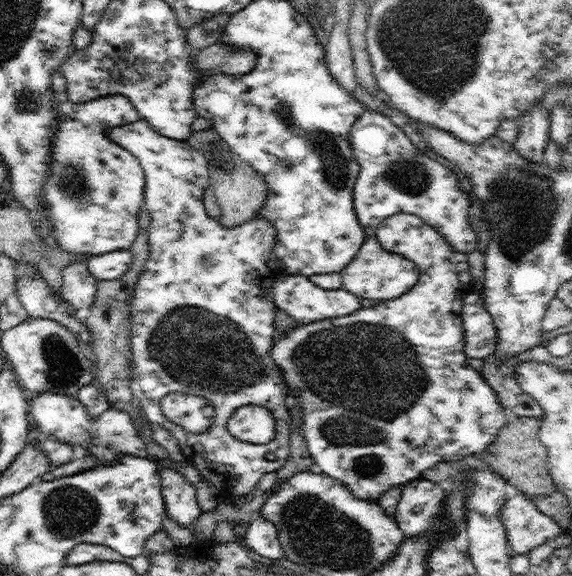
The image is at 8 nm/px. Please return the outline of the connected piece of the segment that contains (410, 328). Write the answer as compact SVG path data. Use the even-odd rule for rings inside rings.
M399 212L383 220L377 228L376 236L382 248L401 254L416 264L419 268L419 279L415 286L398 298L383 301L383 303L369 308L362 307L360 310L340 318L317 320L310 324L297 323L296 328L291 332L287 332L286 335L277 335L276 343L270 349L270 358L282 370L282 378L289 388L288 393L290 391L296 393L298 404L302 408L304 440L313 457L315 469L330 476L330 479L345 484L348 490L360 500L379 500L380 496L387 490L391 490L393 486L405 485L412 483L412 480L421 479L422 473L438 464L438 461L446 460L459 463L468 461L471 454L484 452L486 447L496 440L498 431L507 423L506 415L504 415L505 410L500 405L497 394L482 378L482 373L477 372L468 364L469 357L464 353L466 334L461 317L463 300L468 294L476 291L467 255L456 252L434 227L426 224L419 216L405 212Z

